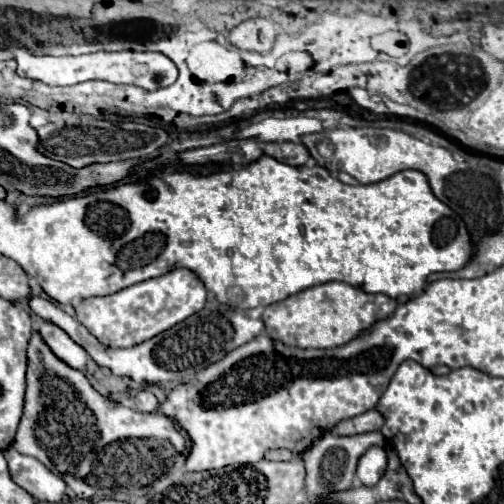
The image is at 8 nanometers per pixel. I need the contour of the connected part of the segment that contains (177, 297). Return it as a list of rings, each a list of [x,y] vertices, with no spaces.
[[[172,269],[166,275],[126,287],[114,295],[90,297],[76,307],[76,319],[106,347],[134,347],[198,313],[206,305],[206,287],[190,269]]]

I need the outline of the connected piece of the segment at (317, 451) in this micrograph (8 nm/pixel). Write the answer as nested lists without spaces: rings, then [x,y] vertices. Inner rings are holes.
[[[380,431],[374,433],[362,433],[358,437],[336,437],[332,433],[324,433],[320,439],[316,439],[304,453],[304,465],[306,465],[306,495],[318,497],[328,495],[336,491],[346,491],[352,487],[352,477],[356,471],[358,457],[372,445],[384,447],[386,439]]]

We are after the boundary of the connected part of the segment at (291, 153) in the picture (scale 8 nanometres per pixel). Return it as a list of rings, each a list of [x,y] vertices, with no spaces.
[[[274,143],[274,159],[286,165],[304,165],[308,161],[308,151],[298,143]]]

